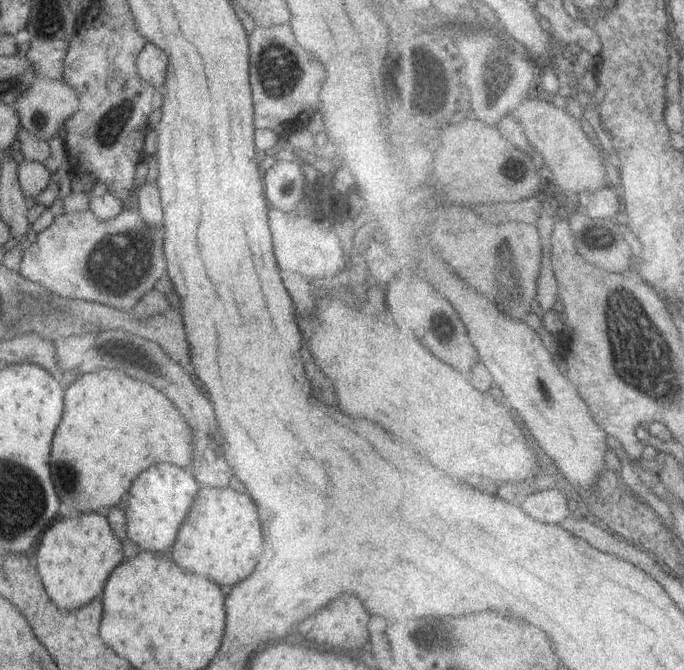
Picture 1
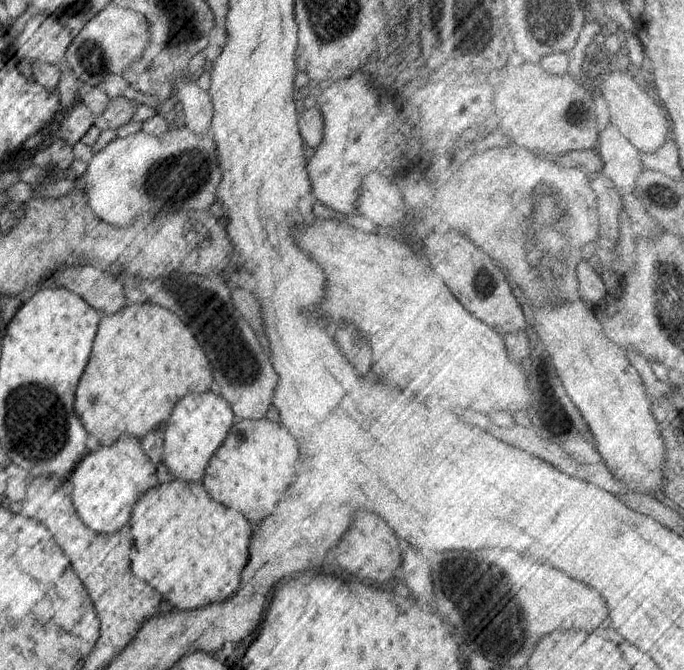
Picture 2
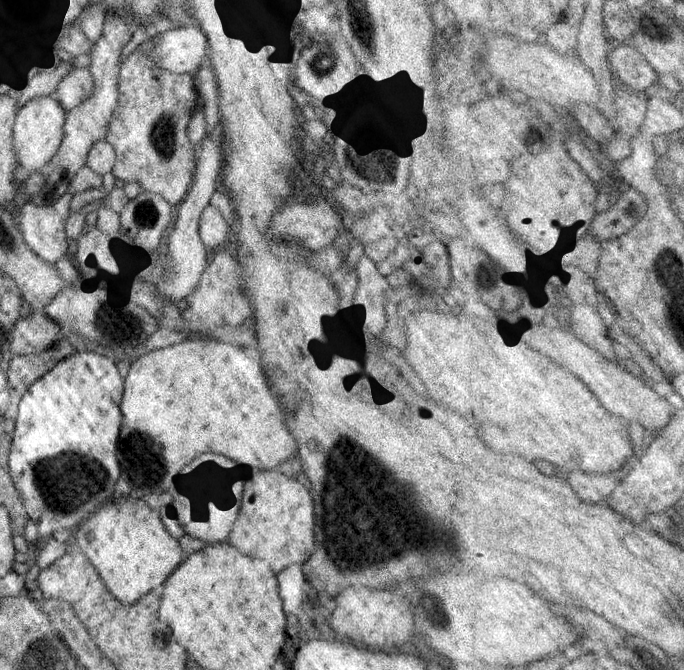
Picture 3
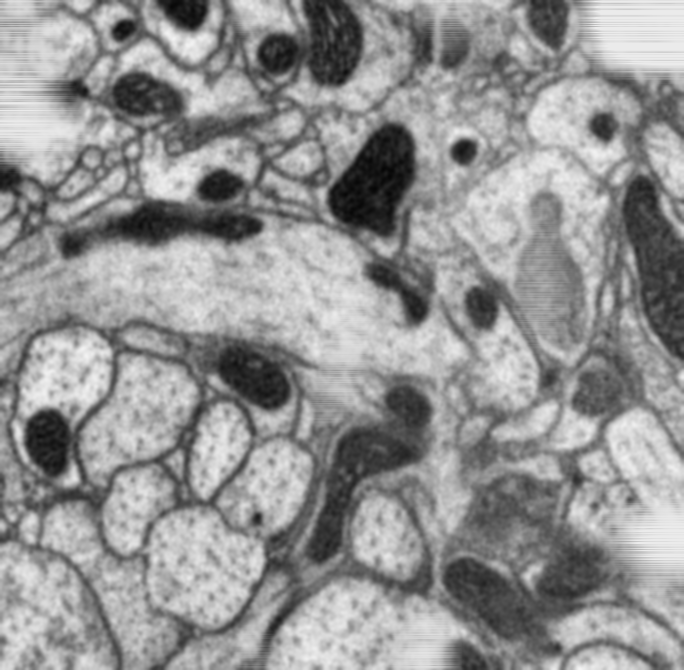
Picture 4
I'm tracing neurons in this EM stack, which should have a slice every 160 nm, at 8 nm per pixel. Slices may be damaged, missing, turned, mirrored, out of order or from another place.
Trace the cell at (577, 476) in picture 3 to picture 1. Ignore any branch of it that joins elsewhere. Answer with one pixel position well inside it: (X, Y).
(551, 506)

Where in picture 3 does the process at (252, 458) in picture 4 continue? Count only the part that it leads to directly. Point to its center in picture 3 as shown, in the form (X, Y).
(274, 524)

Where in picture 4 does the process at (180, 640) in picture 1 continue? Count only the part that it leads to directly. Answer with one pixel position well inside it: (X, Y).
(198, 570)

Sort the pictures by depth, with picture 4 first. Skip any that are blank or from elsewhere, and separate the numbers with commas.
4, 2, 1, 3

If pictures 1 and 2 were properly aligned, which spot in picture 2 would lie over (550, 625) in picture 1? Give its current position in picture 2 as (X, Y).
(572, 573)

